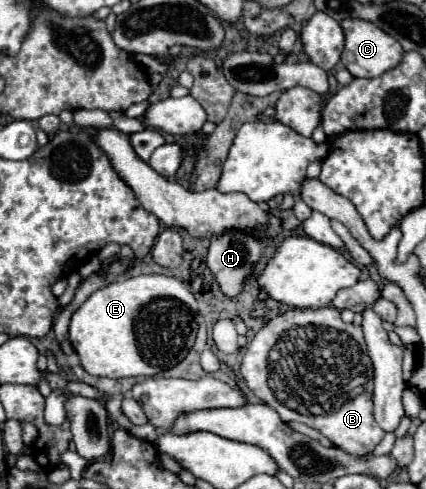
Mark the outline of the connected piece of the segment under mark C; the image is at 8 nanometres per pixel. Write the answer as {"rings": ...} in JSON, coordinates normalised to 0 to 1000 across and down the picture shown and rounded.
{"rings":[[[810,39],[800,43],[805,67],[810,67],[810,100],[800,112],[800,129],[829,157],[847,162],[871,162],[890,157],[913,141],[927,141],[941,129],[946,100],[932,80],[913,76],[904,63],[894,63],[885,51],[852,43],[852,39]]]}

